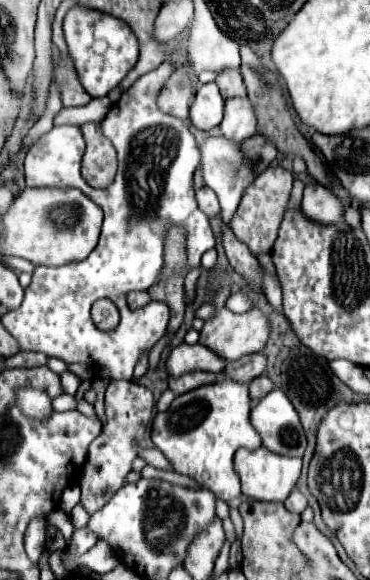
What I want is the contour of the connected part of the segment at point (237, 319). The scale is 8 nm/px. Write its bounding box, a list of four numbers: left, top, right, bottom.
[202,271,270,361]

